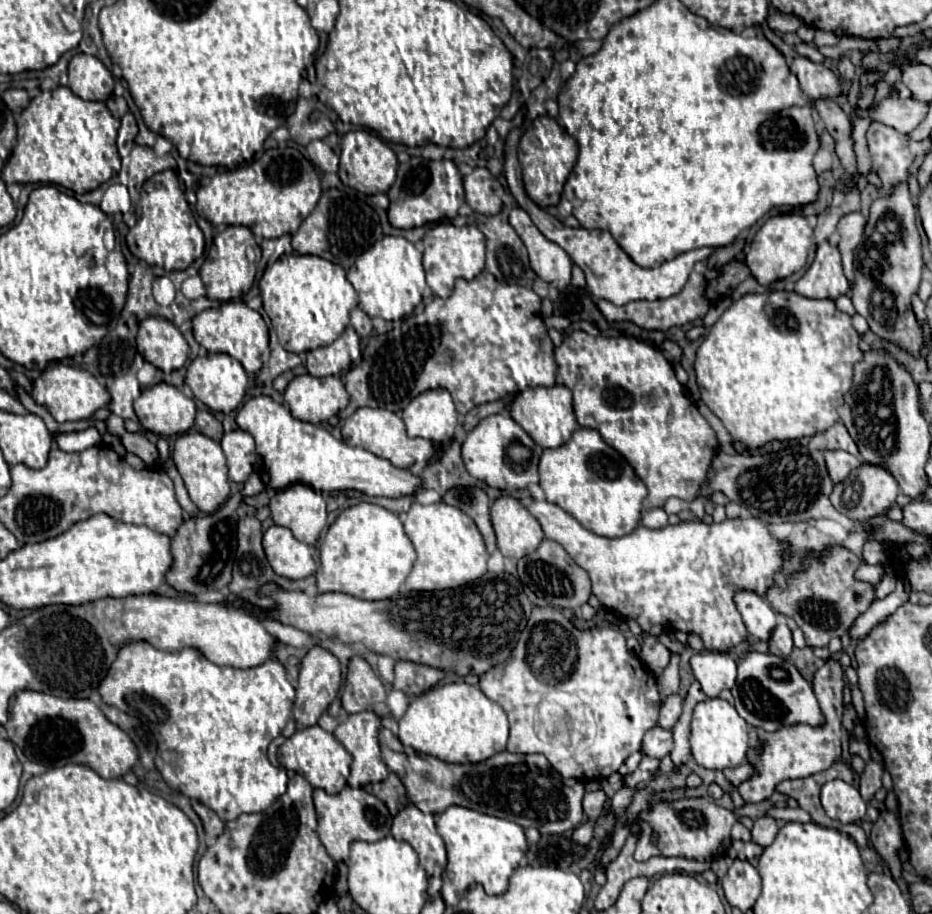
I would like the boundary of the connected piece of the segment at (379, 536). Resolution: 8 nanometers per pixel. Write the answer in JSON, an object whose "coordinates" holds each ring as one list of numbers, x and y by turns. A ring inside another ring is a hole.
{"coordinates":[[361,502,345,508,329,526,319,546,319,592,345,592,361,600,385,600,399,592,415,562,415,548,397,514,383,506]]}

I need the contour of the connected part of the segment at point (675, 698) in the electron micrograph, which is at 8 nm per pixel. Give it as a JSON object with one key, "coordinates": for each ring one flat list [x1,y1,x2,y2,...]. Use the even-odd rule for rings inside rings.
{"coordinates":[[671,694,671,696,665,698,665,702,661,706,659,726,665,728,665,730,673,730,679,716,681,716,681,698,679,698,679,694]]}

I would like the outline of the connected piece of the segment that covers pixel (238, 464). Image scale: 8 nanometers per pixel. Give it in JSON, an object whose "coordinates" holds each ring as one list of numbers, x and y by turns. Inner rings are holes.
{"coordinates":[[245,430,227,432,221,438,221,448,227,456,229,478,233,482,245,482,253,472,251,458,255,458,255,442,251,434,247,434]]}

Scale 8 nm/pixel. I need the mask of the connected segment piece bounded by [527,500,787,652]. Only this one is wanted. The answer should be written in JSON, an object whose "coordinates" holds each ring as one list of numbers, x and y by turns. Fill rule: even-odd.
{"coordinates":[[535,500,527,510,541,522,545,538,559,542,567,554,589,572,593,582,593,594,597,600,629,620,637,620,643,630,649,630,653,624,661,624,667,630,683,630,687,634,697,634,703,638,705,648,711,652,727,652,747,638,747,628,743,626,741,614,735,610,733,592,747,588,757,594,765,594,767,586,775,580,775,574,785,562,785,544,775,540,767,524,757,518,737,518,723,520,721,524,703,524,701,520,681,522,677,526,665,526,651,530,637,526,631,534,621,538,605,538,583,528,571,514,547,500]]}

